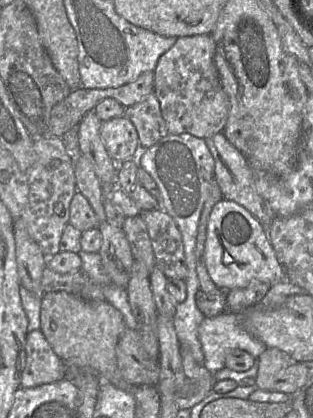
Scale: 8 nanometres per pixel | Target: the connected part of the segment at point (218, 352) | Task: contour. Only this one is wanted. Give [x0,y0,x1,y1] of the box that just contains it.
[198,312,266,375]

